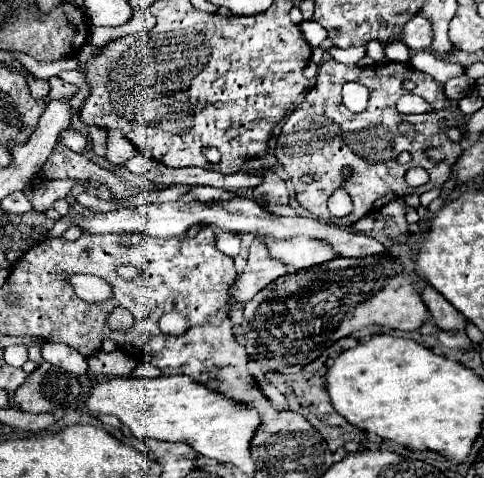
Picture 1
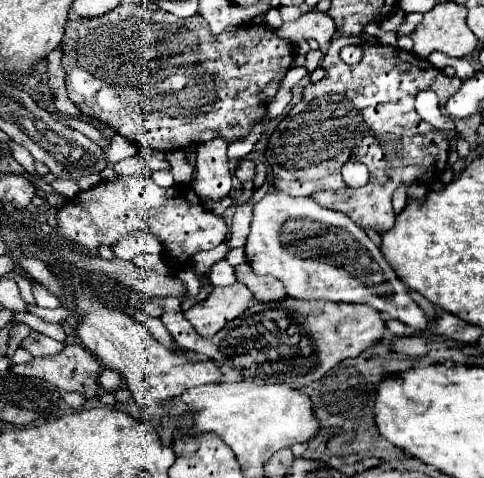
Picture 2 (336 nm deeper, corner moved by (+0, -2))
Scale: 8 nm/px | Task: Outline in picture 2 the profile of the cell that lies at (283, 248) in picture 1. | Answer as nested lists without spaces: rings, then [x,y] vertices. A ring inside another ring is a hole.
[[[283,191],[267,193],[253,207],[245,255],[257,275],[281,279],[295,299],[365,303],[413,329],[427,329],[429,321],[423,309],[411,299],[409,289],[399,281],[367,233],[345,213],[321,207],[311,197],[291,197]]]

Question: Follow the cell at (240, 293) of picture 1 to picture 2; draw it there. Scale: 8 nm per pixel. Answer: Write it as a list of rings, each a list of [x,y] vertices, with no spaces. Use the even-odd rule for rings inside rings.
[[[237,281],[229,287],[215,287],[203,303],[187,309],[185,317],[201,337],[209,339],[251,305],[253,295],[249,295],[249,289]]]

